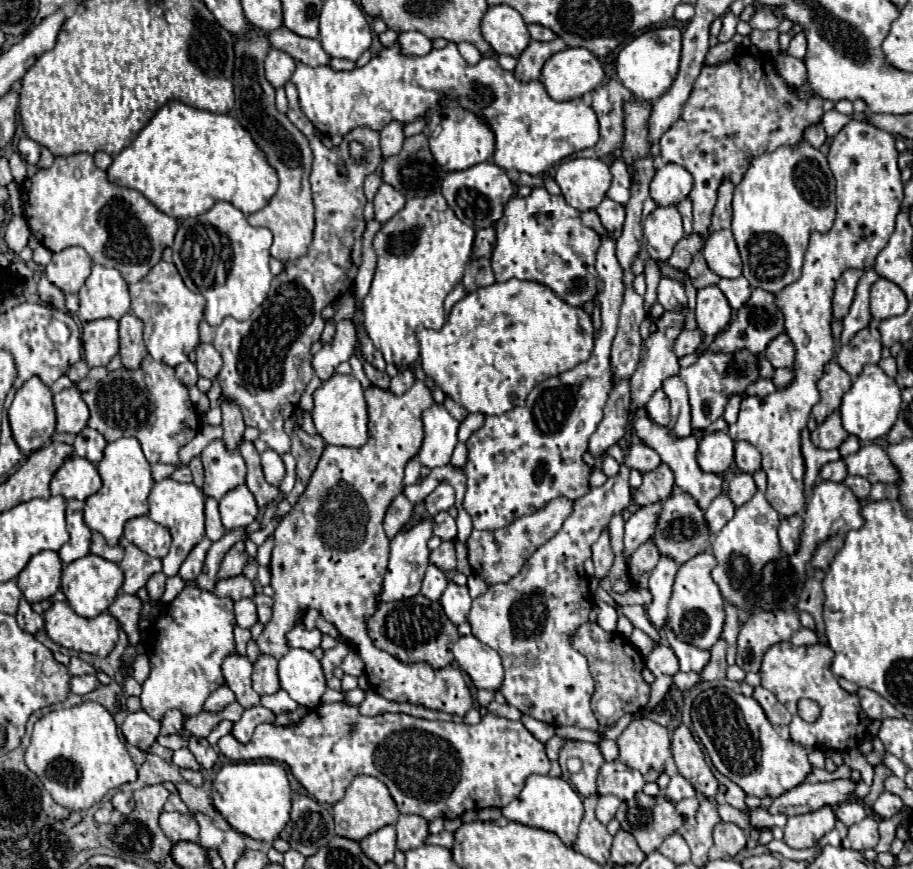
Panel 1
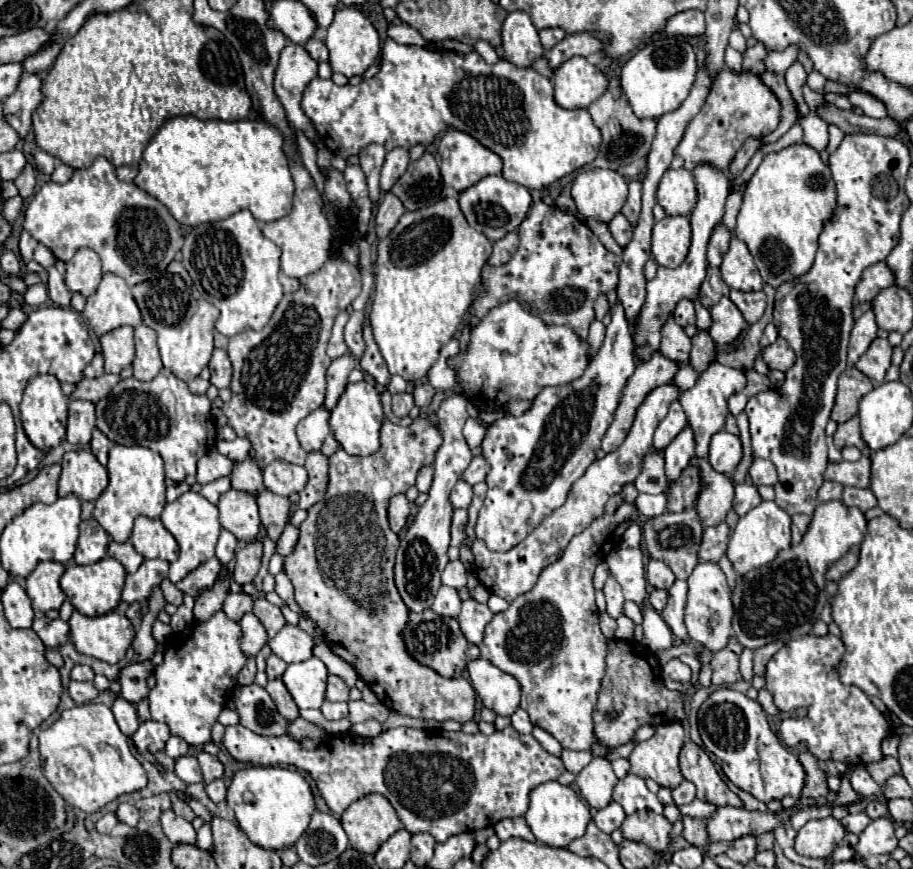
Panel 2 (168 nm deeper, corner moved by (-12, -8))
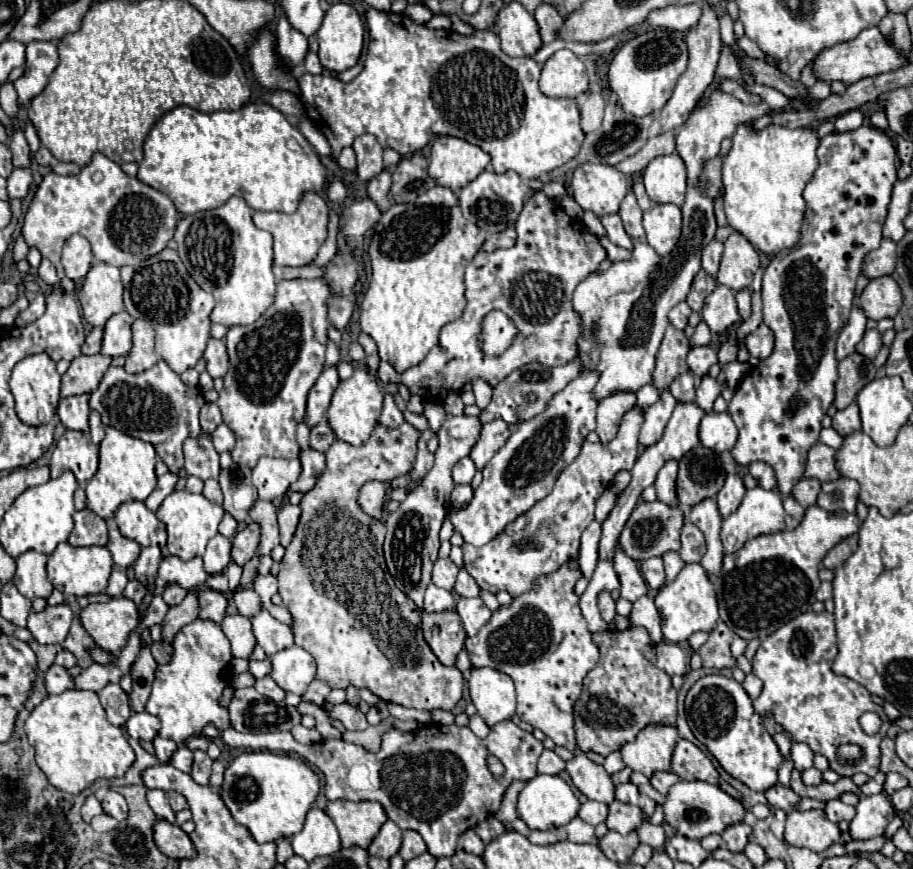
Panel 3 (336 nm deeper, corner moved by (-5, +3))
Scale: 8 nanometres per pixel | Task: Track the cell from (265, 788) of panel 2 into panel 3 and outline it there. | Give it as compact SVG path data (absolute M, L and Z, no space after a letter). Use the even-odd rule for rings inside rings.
M251 751L235 757L225 769L225 783L221 785L223 803L233 819L249 829L257 843L269 843L299 833L317 793L319 779L301 759L275 755L271 751Z

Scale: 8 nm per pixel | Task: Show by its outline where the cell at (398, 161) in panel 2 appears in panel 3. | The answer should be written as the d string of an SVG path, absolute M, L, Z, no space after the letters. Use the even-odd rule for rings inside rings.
M383 169L377 177L373 177L369 183L367 183L367 193L369 197L379 205L381 211L389 209L389 187L391 187L391 171L389 169Z

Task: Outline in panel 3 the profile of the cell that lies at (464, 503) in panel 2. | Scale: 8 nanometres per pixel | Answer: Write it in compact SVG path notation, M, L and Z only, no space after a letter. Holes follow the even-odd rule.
M463 457L455 467L453 467L453 481L455 485L469 485L473 475L475 475L475 465L469 457Z

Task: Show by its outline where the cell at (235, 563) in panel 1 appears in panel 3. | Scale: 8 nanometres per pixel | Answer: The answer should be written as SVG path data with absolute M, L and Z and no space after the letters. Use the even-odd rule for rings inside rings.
M247 523L233 537L233 549L231 549L233 563L243 567L257 553L257 545L259 545L259 525L257 523Z

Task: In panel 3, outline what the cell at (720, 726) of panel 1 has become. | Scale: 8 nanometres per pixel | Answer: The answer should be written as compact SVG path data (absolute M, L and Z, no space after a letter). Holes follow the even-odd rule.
M723 675L701 677L687 693L685 711L693 735L731 777L739 779L753 791L767 791L777 783L783 755L779 753L773 737L767 733L761 715L753 709L753 703L741 683Z

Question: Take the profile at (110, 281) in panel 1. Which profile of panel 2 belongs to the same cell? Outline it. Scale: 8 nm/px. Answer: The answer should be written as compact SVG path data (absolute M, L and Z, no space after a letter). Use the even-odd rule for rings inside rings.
M116 274L102 276L96 292L86 298L86 308L82 310L82 316L96 336L104 336L106 332L126 324L142 324L140 310L132 298L130 286L124 278Z

